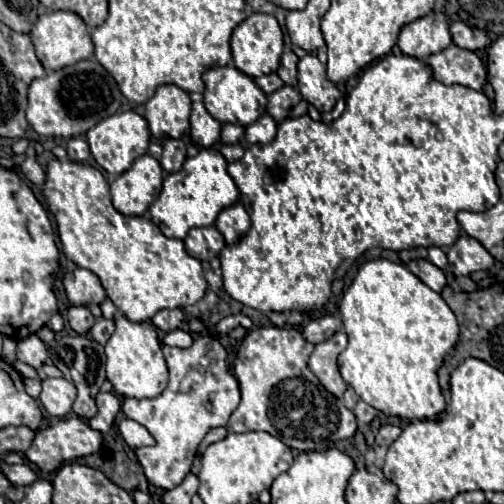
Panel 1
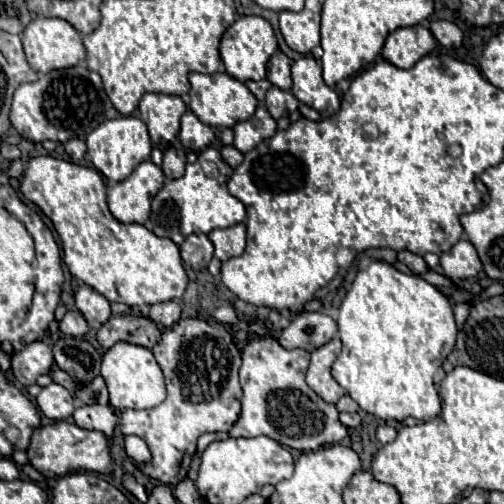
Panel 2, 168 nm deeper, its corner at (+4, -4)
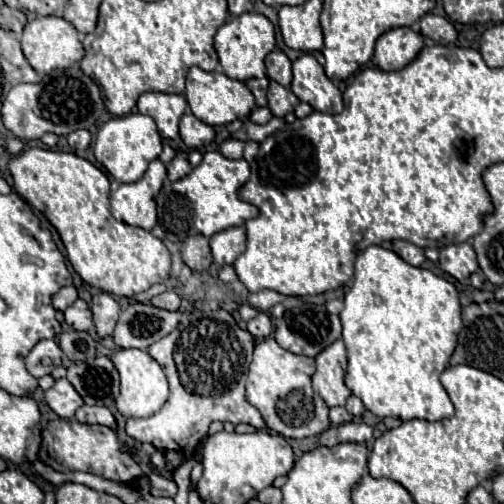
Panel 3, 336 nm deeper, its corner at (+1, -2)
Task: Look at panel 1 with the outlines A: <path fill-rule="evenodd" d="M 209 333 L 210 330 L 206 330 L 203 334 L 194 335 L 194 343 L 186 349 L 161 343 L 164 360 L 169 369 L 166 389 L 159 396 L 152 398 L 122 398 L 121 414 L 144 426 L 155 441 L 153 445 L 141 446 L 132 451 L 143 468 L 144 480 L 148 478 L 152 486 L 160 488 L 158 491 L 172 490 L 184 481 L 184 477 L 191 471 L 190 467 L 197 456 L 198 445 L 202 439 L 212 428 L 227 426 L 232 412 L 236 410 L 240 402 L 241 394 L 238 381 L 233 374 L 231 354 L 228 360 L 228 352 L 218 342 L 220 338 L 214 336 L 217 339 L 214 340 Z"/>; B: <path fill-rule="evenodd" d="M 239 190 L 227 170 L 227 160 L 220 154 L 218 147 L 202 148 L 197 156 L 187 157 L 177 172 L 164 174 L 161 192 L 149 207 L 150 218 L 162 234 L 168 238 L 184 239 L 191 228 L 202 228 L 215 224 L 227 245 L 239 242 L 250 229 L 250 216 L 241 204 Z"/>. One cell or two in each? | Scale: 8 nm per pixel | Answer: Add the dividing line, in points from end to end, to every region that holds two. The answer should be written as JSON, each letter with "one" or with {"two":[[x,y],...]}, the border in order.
{"A":"one","B":{"two":[[239,201],[228,205],[215,218],[215,223]]}}

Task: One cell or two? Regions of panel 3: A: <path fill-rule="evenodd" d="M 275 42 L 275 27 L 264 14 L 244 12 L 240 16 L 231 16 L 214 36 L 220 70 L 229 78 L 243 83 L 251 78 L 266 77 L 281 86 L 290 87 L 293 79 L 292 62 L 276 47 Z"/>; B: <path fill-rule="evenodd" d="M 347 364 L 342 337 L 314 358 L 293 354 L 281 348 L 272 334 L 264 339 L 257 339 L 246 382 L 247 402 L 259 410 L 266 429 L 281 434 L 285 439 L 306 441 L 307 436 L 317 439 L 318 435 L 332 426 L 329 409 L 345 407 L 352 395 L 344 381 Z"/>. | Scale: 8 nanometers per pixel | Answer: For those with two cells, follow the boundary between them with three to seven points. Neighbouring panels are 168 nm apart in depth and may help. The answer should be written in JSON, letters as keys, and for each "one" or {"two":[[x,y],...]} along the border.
{"A":{"two":[[276,48],[264,58],[266,76]]},"B":{"two":[[314,358],[315,369],[311,377],[311,387],[329,408]]}}

